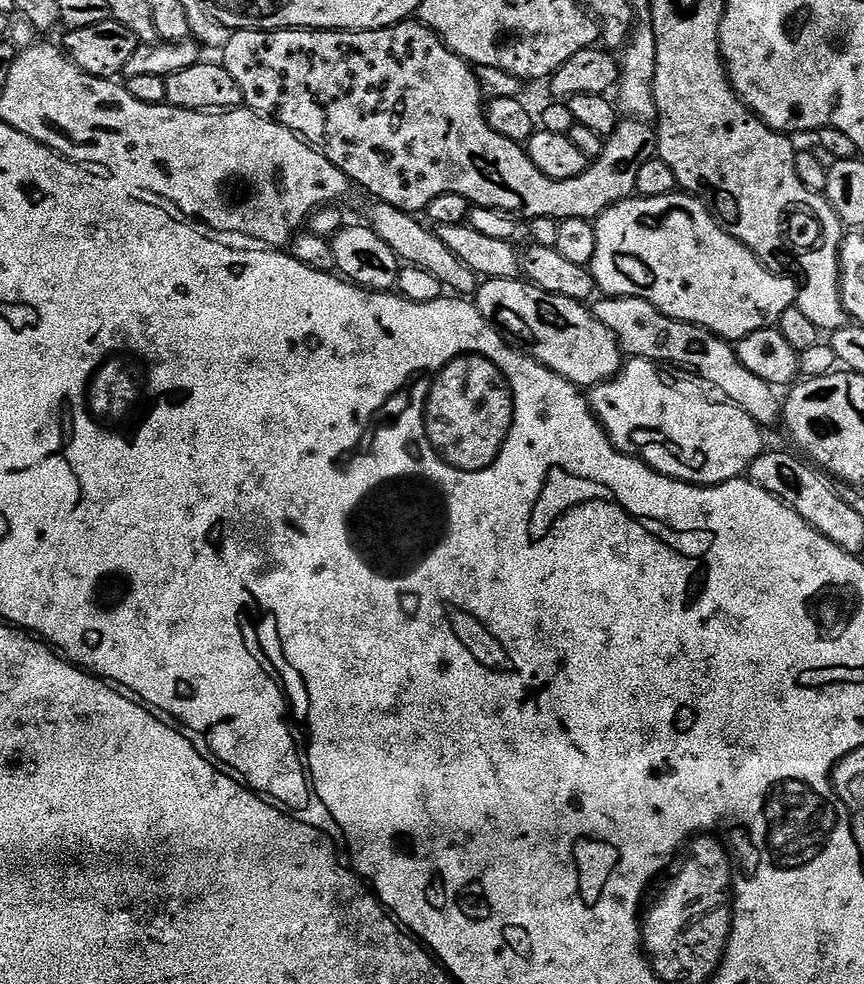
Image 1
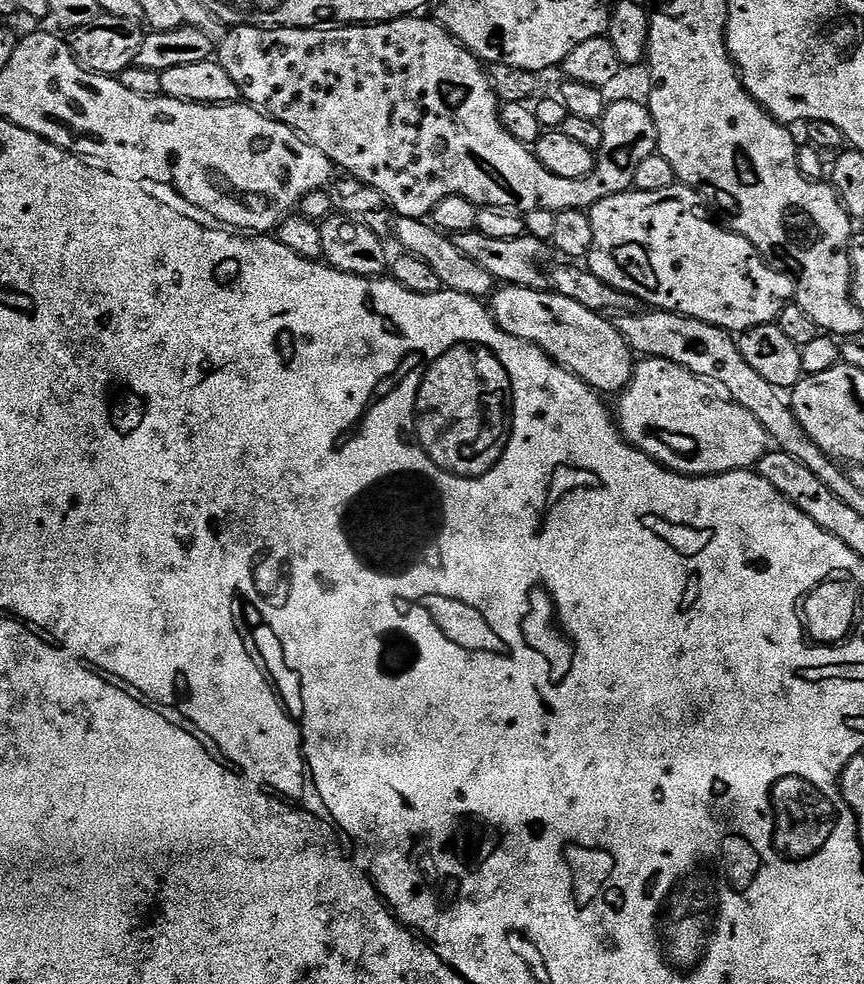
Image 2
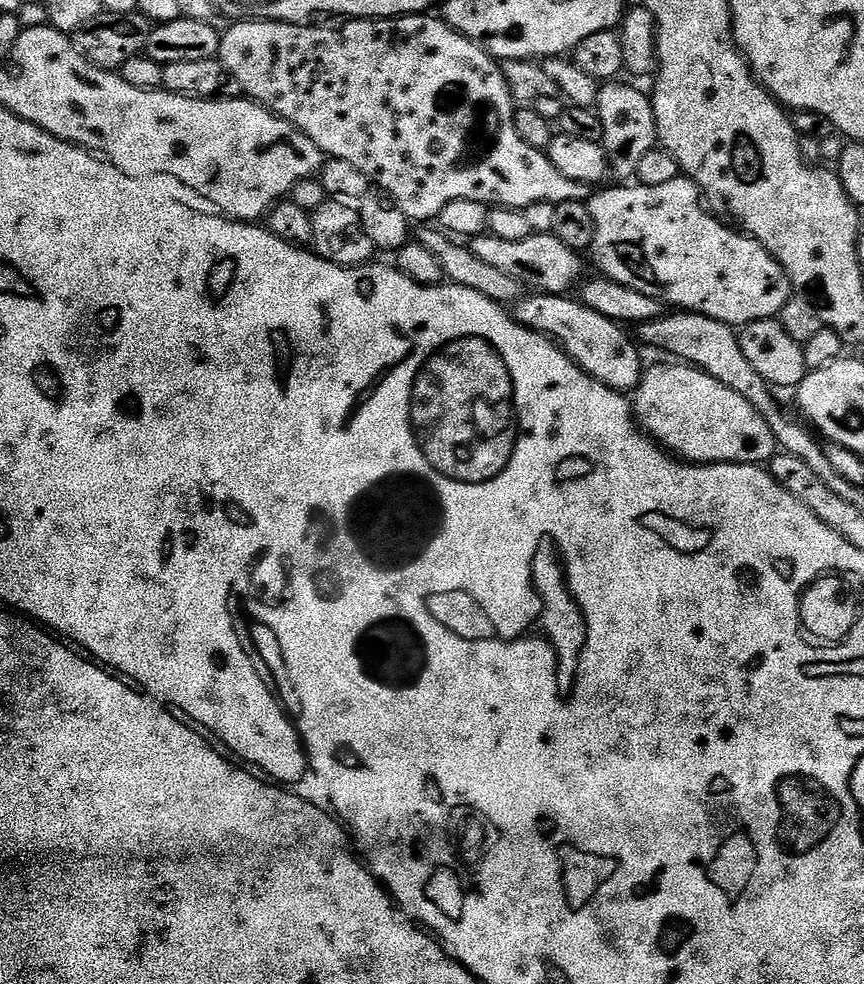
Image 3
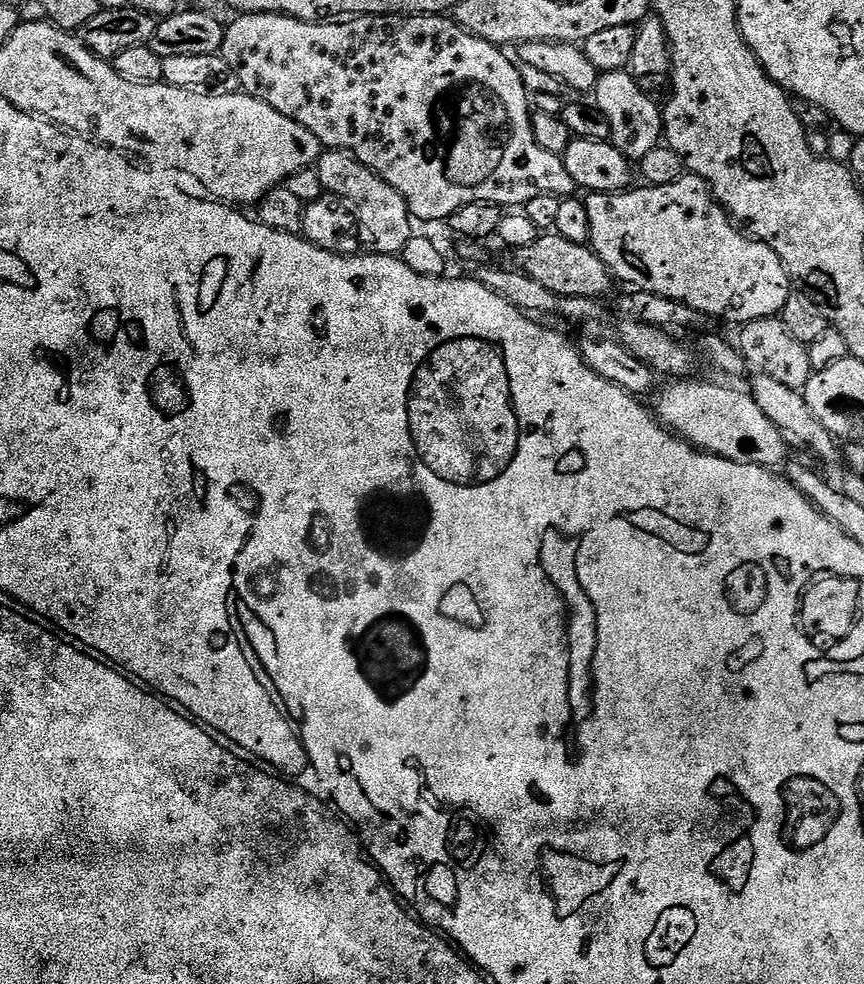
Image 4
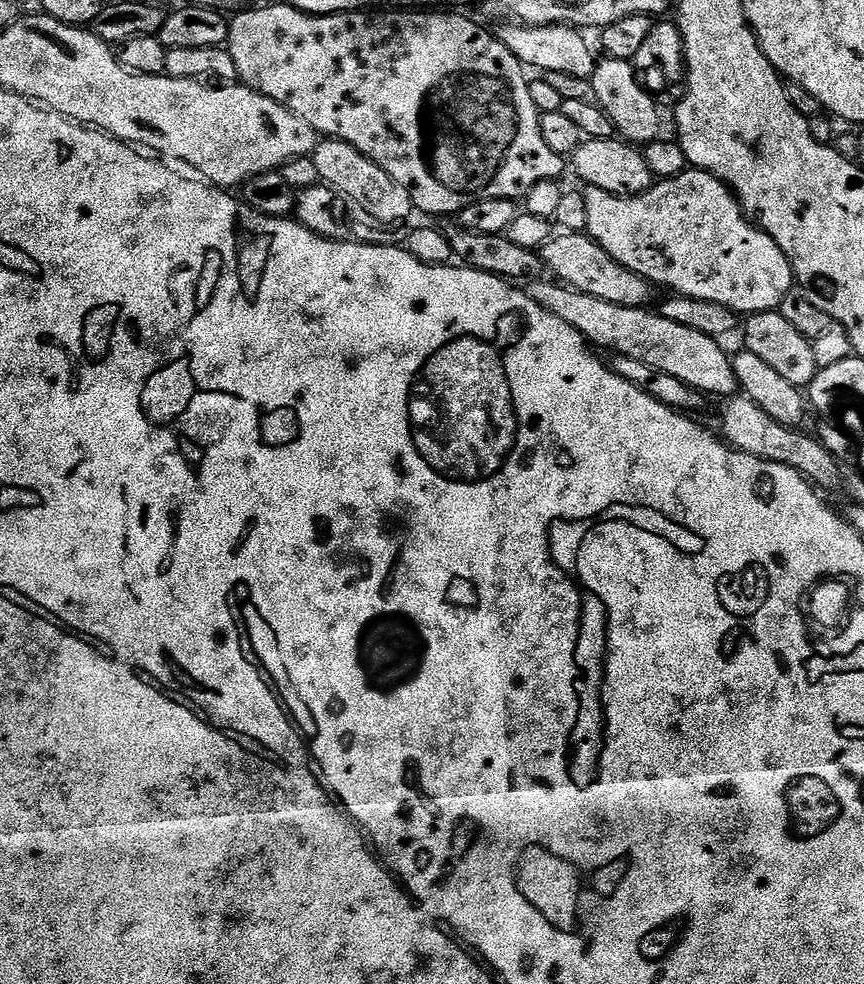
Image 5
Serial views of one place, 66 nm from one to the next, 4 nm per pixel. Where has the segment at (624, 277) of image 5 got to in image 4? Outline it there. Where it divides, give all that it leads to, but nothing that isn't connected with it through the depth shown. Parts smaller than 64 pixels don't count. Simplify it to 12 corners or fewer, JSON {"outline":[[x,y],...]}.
{"outline":[[537,235],[515,267],[546,290],[603,297],[614,277],[588,244]]}

